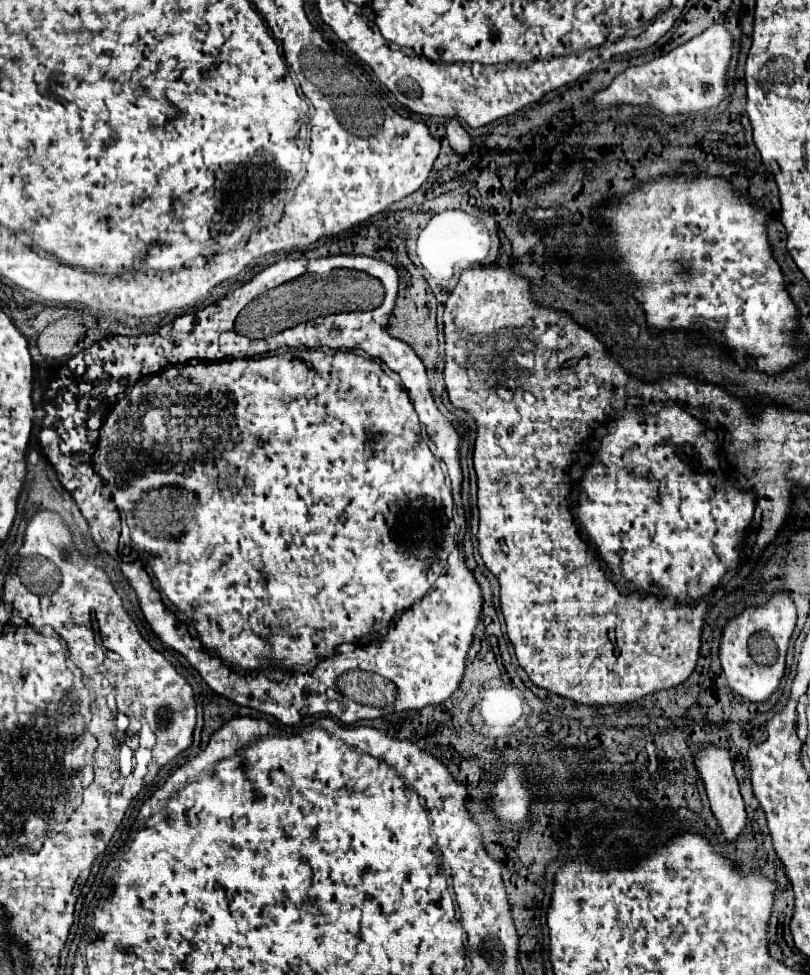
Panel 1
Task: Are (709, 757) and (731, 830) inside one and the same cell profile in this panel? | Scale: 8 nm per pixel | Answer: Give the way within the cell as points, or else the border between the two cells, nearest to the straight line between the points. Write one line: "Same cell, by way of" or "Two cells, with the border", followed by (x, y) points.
Same cell, by way of (717, 796)

